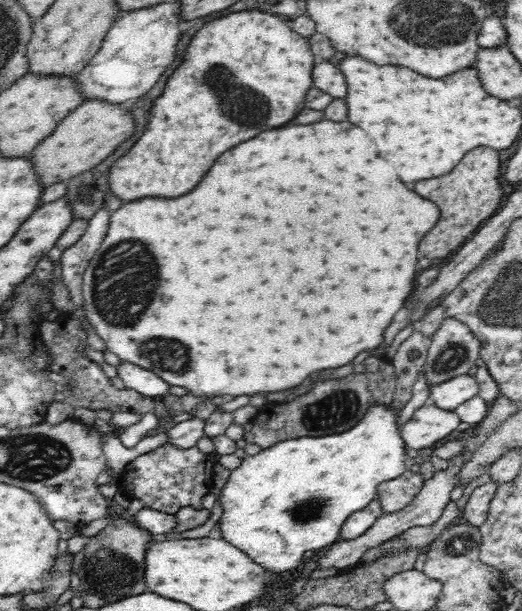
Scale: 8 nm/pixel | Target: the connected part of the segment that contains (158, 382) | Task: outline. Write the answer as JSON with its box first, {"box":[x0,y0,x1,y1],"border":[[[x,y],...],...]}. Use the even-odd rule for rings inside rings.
{"box":[115,359,171,396],"border":[[[120,359],[115,368],[117,376],[124,382],[125,388],[136,390],[143,396],[167,395],[171,388],[171,385],[159,378],[156,373],[132,362]]]}

